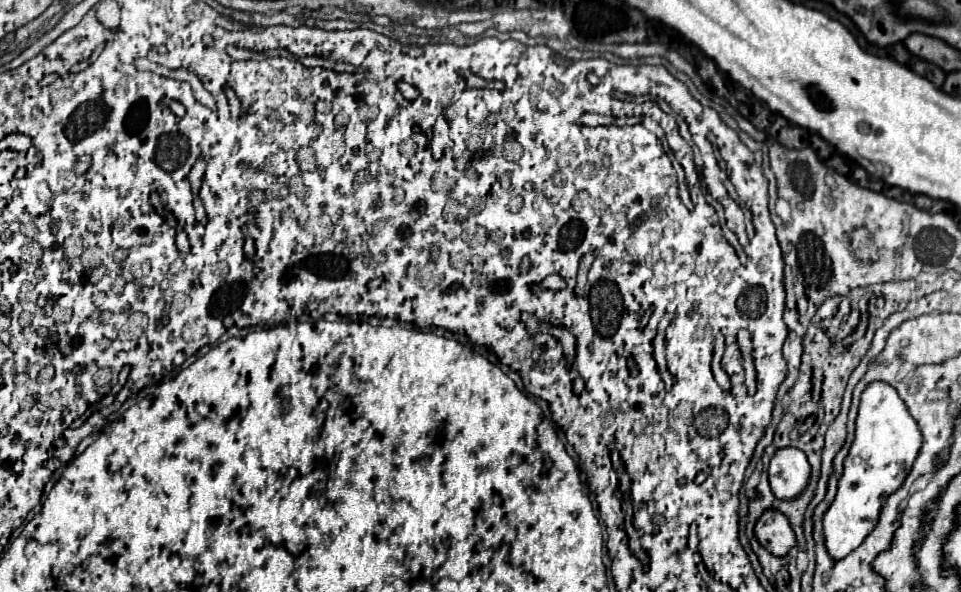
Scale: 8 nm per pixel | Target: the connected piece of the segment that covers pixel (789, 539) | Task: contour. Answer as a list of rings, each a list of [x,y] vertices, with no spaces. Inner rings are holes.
[[[766,511],[758,519],[756,537],[776,557],[786,557],[796,547],[796,535],[780,511]]]

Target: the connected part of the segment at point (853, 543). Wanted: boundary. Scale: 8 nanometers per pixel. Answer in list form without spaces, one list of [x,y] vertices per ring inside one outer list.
[[[870,383],[862,393],[856,437],[844,461],[844,475],[840,477],[836,499],[824,515],[826,549],[834,559],[842,559],[854,551],[876,527],[886,499],[904,483],[920,447],[920,427],[896,389],[888,383]]]

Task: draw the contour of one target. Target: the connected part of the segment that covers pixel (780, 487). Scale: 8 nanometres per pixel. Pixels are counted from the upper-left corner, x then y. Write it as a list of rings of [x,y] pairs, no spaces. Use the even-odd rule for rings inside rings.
[[[786,447],[774,455],[768,467],[768,479],[778,499],[796,499],[810,481],[810,463],[806,455],[794,447]]]

